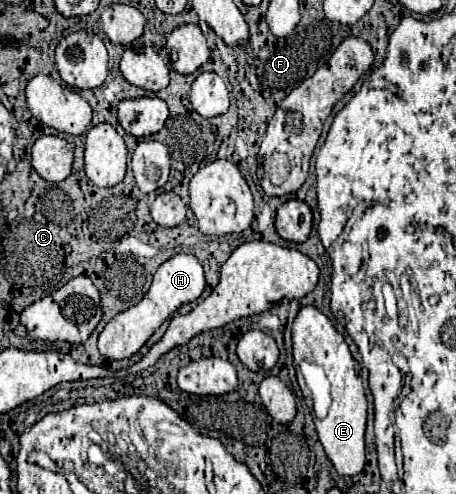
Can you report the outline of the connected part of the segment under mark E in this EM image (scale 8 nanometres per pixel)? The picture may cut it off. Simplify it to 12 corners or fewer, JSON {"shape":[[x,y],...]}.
{"shape":[[314,306],[294,324],[294,366],[324,368],[332,406],[314,420],[340,476],[364,470],[368,402],[360,364]]}

